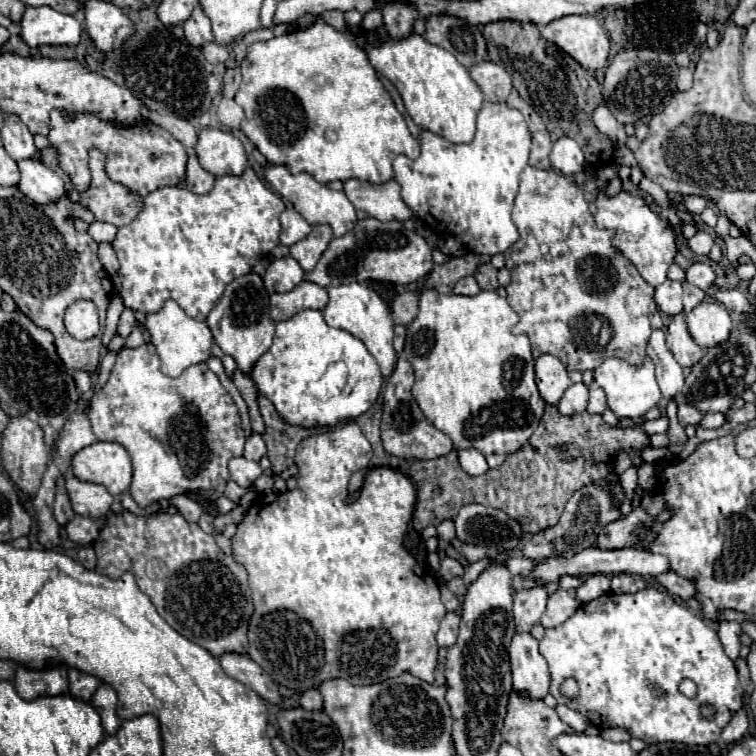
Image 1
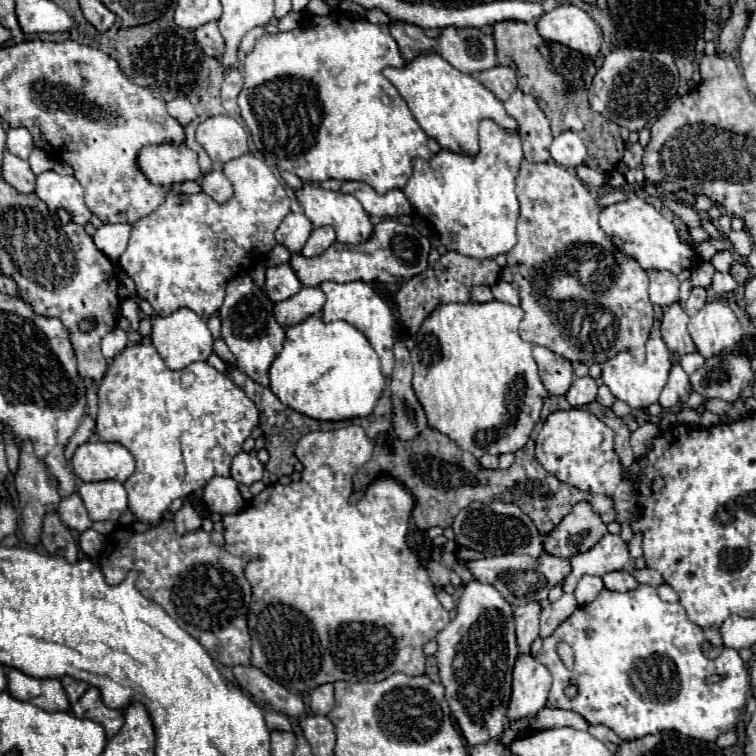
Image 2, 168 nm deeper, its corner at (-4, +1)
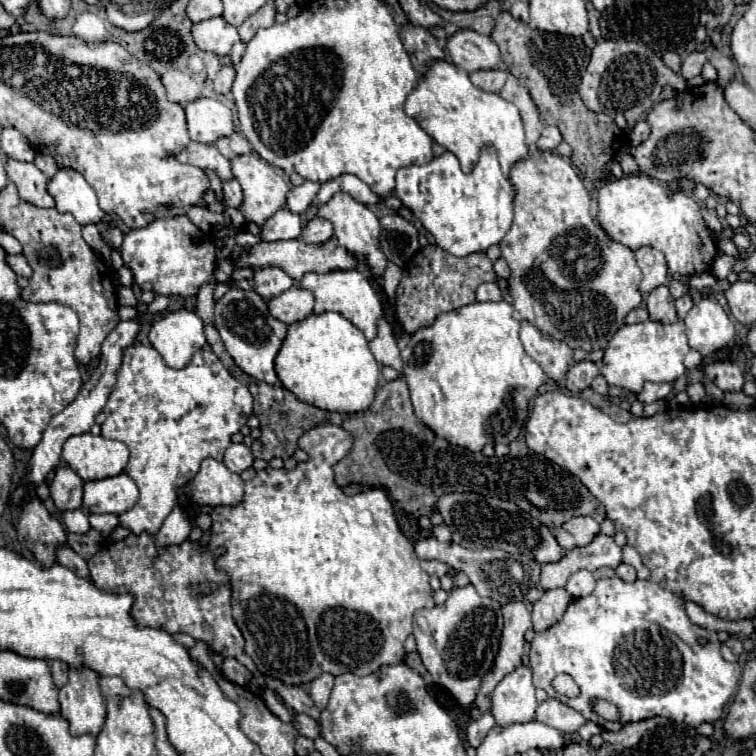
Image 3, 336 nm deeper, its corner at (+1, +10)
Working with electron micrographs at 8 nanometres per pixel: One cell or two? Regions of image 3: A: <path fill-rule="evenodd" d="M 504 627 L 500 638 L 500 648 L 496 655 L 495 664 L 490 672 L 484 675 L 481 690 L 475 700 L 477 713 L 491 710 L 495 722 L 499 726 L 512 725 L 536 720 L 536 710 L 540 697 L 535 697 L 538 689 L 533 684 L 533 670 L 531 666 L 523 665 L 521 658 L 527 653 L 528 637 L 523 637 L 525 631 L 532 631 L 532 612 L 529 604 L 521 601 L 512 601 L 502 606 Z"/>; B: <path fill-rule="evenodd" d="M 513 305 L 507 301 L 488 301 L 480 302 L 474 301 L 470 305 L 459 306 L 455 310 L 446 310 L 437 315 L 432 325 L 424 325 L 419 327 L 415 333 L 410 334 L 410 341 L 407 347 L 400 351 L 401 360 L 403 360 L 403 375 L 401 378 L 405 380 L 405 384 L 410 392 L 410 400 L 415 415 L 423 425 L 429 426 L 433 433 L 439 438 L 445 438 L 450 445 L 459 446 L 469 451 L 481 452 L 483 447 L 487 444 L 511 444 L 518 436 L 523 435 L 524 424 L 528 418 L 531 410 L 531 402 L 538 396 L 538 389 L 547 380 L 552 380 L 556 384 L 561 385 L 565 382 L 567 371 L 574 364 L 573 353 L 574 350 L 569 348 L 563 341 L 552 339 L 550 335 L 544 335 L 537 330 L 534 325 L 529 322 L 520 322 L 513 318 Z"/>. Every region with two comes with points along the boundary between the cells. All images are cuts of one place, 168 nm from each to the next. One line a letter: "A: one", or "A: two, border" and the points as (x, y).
A: two, border (521, 664), (511, 670), (495, 686), (490, 697), (490, 709)
B: two, border (520, 322), (519, 337), (524, 351), (540, 366), (547, 379)

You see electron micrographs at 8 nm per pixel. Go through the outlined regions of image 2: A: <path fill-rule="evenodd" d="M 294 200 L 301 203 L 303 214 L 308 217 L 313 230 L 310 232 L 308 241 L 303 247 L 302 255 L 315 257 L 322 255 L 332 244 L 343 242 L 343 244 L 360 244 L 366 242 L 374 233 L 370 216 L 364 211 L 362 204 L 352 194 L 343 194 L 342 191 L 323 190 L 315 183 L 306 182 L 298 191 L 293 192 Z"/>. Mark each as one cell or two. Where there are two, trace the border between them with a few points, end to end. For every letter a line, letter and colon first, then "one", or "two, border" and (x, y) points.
A: two, border (313, 227), (329, 225), (333, 229), (337, 240)

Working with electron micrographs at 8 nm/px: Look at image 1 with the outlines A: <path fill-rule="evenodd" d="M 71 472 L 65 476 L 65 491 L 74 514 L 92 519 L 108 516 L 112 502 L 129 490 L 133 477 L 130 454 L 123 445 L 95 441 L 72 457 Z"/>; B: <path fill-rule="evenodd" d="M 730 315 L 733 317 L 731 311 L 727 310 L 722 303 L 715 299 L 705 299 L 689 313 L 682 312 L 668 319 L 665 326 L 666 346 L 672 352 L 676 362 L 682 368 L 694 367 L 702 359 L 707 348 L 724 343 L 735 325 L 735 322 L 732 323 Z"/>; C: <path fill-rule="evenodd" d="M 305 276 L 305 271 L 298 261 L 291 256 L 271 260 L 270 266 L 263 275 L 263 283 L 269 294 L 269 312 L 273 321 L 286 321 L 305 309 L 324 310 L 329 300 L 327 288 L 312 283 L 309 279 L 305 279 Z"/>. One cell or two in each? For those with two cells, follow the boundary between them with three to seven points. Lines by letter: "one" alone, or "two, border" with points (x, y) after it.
A: two, border (72, 471), (81, 480), (101, 484), (115, 498)
B: two, border (685, 313), (684, 319), (689, 335), (699, 346), (705, 349)
C: two, border (304, 279), (285, 292), (269, 294)

